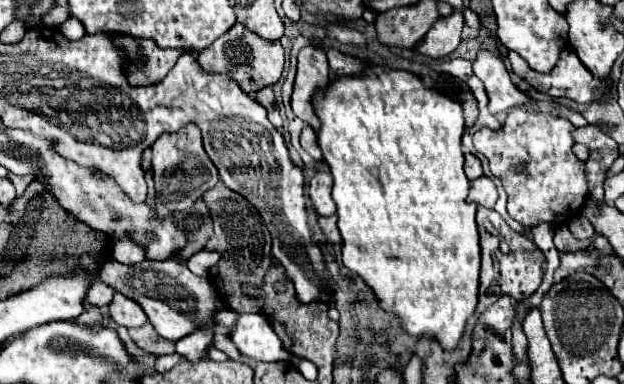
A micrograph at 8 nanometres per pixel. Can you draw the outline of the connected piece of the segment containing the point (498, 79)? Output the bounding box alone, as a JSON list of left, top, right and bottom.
[473,52,529,116]

